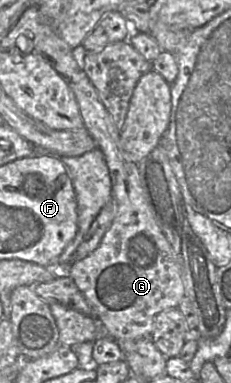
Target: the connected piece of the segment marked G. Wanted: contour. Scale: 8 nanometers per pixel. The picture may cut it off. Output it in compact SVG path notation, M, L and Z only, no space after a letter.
M82 69L69 82L84 126L104 155L111 177L112 196L117 201L117 213L99 246L87 257L73 260L68 266L68 275L92 308L95 319L103 327L107 337L118 343L150 337L156 316L165 310L177 307L185 295L181 264L177 261L176 254L155 220L148 202L148 194L139 175L138 162L133 161L125 151L120 133L110 113L101 102L95 86Z

